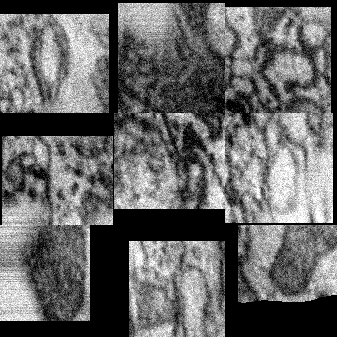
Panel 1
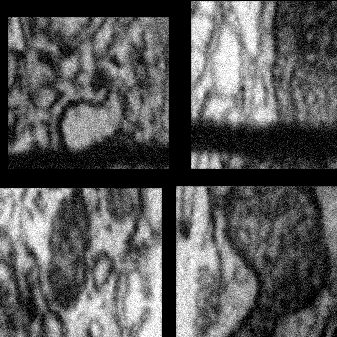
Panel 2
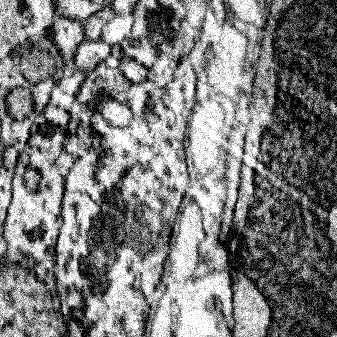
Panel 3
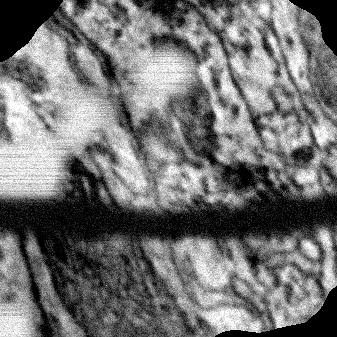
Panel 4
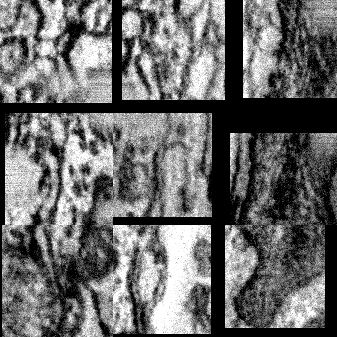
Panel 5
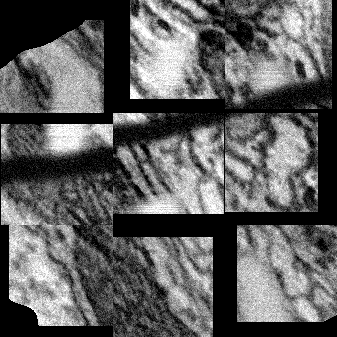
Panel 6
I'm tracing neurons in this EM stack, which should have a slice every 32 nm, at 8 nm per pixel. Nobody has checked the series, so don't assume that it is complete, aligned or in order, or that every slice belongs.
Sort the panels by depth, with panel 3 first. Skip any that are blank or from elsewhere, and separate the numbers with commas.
3, 4, 1, 5, 6, 2

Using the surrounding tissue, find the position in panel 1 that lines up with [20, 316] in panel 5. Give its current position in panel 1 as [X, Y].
[141, 191]

